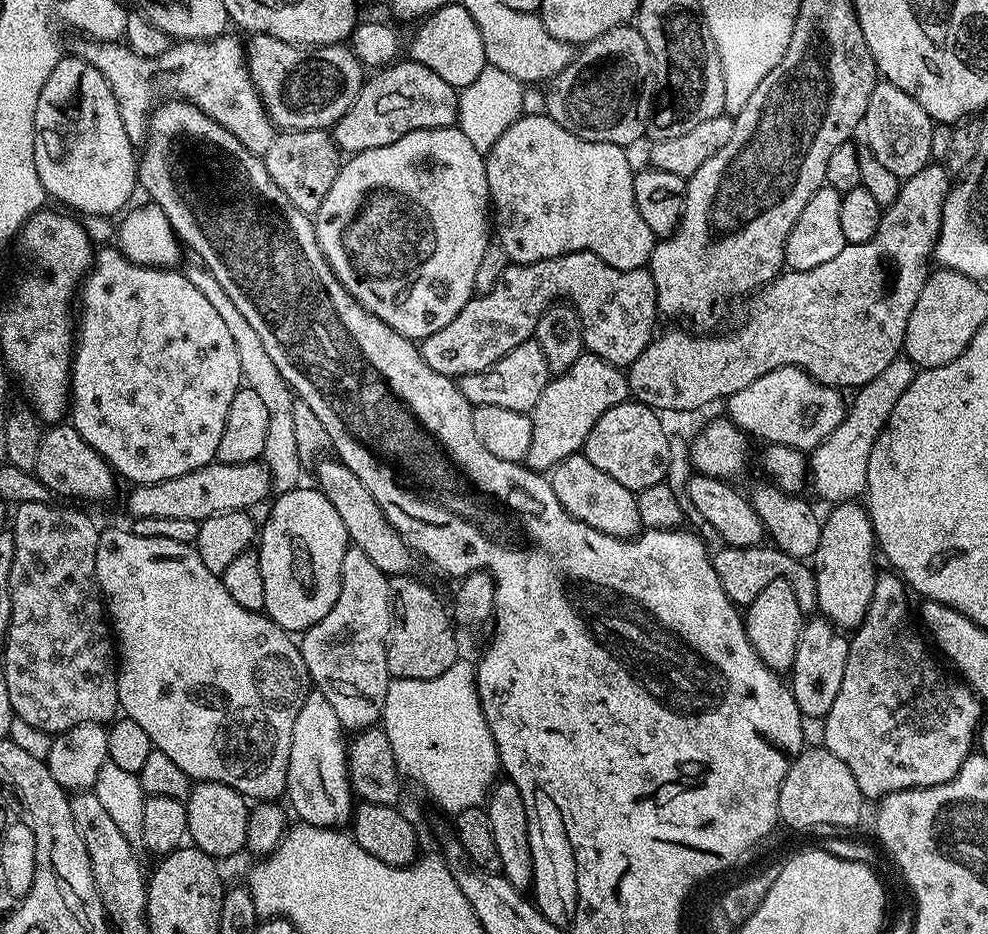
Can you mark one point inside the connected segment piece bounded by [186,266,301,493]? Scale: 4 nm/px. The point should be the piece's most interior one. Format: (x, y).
(281, 457)

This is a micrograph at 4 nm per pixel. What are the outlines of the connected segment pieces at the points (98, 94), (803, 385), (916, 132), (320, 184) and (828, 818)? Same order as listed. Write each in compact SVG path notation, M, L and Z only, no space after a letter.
M75 54L65 55L56 62L50 78L46 78L46 86L42 86L34 122L34 166L38 166L38 178L42 178L45 193L60 203L57 205L76 214L84 212L85 217L109 218L129 207L128 199L132 191L138 188L138 152L130 138L126 138L126 130L118 114L118 102L114 102L114 94L106 78L102 78L102 74L98 74L90 62L81 60Z
M782 366L778 370L770 370L770 374L762 374L762 378L754 378L754 382L746 386L746 390L738 390L738 394L727 397L726 416L727 419L736 423L741 432L747 432L749 437L756 439L757 436L758 439L768 444L790 446L797 448L799 452L808 454L823 440L830 438L830 434L834 434L834 430L838 430L838 426L844 420L846 400L840 396L843 396L841 389L818 383L814 377L806 374L803 368Z
M887 82L877 83L866 106L862 132L868 135L867 151L873 152L878 162L882 162L886 170L890 170L890 174L907 178L918 174L918 170L930 163L933 127L934 122L926 114L926 110L922 110L922 106L918 106L918 102L910 98L906 90L898 90L898 86Z
M323 128L310 130L294 130L293 132L277 131L274 142L262 157L266 166L266 174L274 180L274 186L286 194L288 201L298 210L314 214L326 196L326 190L338 178L338 170L342 163L342 153L336 147L331 135Z
M805 747L790 766L778 794L779 823L788 828L852 828L864 812L866 798L850 774L850 766L829 748Z

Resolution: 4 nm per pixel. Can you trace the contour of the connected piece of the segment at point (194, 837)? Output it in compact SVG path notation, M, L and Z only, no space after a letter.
M201 780L193 783L192 792L187 798L184 809L188 823L187 839L195 848L217 858L236 856L239 852L245 851L246 822L250 804L238 790L222 782Z

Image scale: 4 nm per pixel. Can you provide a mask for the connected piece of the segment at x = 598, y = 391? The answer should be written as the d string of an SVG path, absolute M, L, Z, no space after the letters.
M591 354L580 356L578 362L574 362L574 366L570 366L570 370L553 375L549 379L546 390L542 390L542 398L538 398L538 402L532 407L530 413L532 437L530 438L530 450L526 457L527 467L534 472L544 474L566 458L577 455L583 449L590 430L594 430L594 422L598 422L598 418L602 418L602 414L606 414L606 410L610 410L610 406L623 404L625 400L629 399L629 396L628 378L621 369L616 368L610 362L599 360L597 356Z

